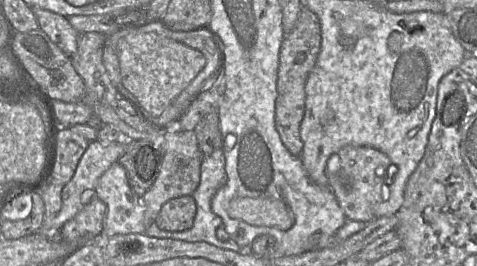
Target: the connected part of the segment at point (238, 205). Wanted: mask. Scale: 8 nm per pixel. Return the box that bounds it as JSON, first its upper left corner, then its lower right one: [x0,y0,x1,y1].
[228,196,295,230]

